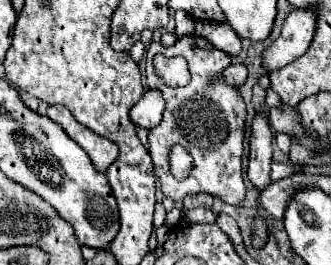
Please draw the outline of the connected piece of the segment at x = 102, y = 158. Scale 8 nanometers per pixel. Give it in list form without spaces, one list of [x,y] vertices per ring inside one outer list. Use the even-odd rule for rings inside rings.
[[[61,105],[47,107],[47,115],[49,115],[55,123],[59,123],[59,125],[65,129],[65,133],[67,133],[73,141],[77,141],[77,143],[87,151],[87,155],[91,157],[93,165],[95,165],[101,173],[105,173],[107,167],[119,157],[119,147],[117,147],[117,143],[113,143],[113,141],[109,141],[107,137],[101,137],[101,135],[93,133],[91,129],[87,129],[85,125],[77,123],[77,119],[71,115],[71,111],[69,111],[67,107],[61,107]]]

